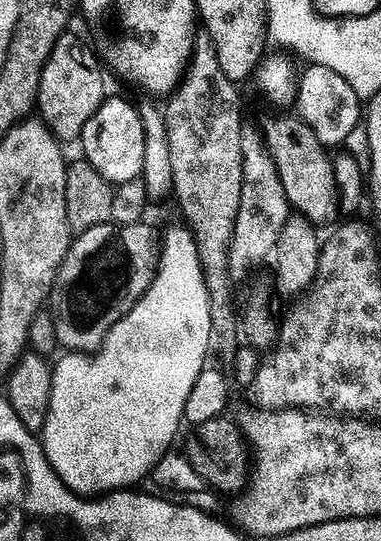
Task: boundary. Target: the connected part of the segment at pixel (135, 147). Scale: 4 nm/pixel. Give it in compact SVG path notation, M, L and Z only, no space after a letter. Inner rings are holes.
M114 95L107 96L92 115L92 119L84 123L81 145L81 156L115 186L126 180L141 178L144 163L144 127L135 102L125 101L124 98Z

